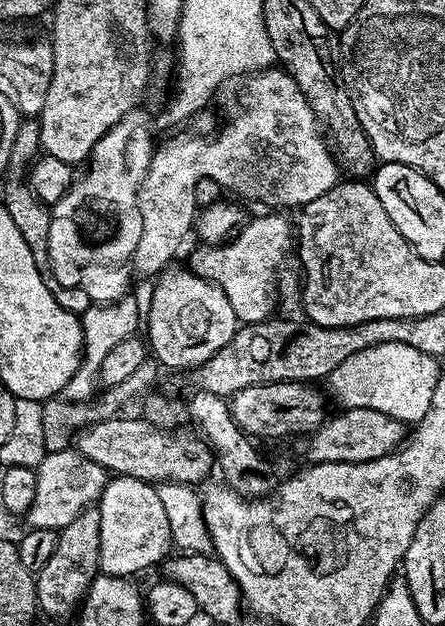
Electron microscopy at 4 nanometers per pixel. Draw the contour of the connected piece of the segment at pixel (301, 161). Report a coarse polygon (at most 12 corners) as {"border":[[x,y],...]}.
{"border":[[284,69],[251,74],[219,135],[155,150],[138,191],[137,274],[196,227],[196,185],[301,209],[340,182]]}

